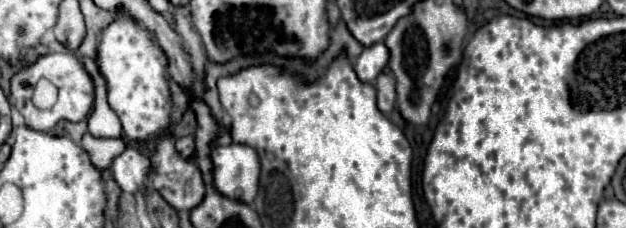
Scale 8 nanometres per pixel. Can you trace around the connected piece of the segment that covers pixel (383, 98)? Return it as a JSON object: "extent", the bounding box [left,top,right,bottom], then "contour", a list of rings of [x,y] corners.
{"extent":[375,74,395,114],"contour":[[[379,74],[379,78],[375,78],[375,90],[379,110],[389,114],[395,106],[395,78],[391,74]]]}

